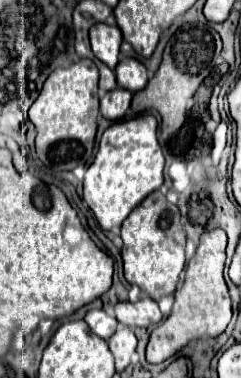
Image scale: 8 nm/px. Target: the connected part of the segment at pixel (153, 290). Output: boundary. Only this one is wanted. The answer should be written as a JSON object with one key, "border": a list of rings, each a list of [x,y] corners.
{"border":[[[160,190],[152,192],[124,220],[120,236],[124,240],[122,246],[124,278],[130,284],[136,284],[152,300],[160,300],[160,296],[174,294],[180,272],[184,268],[184,242],[186,242],[178,206],[170,204]]]}

